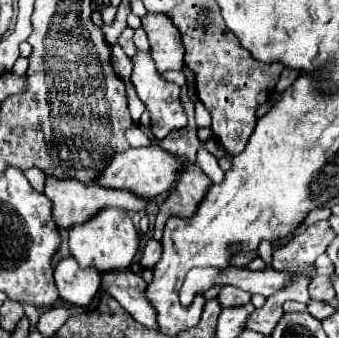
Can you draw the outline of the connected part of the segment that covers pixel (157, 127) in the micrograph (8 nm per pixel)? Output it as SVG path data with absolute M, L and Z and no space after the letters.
M139 51L137 57L133 59L133 65L135 65L135 69L133 69L131 83L135 85L139 99L145 103L147 111L151 113L151 131L153 131L153 135L161 141L171 131L187 127L187 115L185 115L185 111L181 107L181 101L179 101L179 85L169 83L169 81L165 81L165 79L159 77L159 71L155 69L153 59L151 59L149 53L141 53Z

